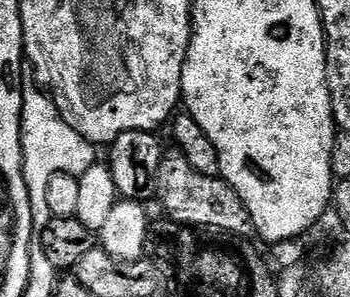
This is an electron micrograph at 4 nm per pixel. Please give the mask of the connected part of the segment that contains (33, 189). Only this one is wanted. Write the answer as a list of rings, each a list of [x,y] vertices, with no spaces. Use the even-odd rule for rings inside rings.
[[[33,90],[24,91],[25,103],[21,109],[21,157],[25,163],[25,183],[29,189],[29,197],[34,203],[41,204],[45,200],[47,184],[51,184],[56,174],[70,174],[72,178],[78,179],[87,172],[87,168],[91,168],[98,161],[98,158],[93,151],[96,150],[94,143],[88,142],[74,126],[67,124],[67,120],[57,111],[52,97],[48,93]]]

